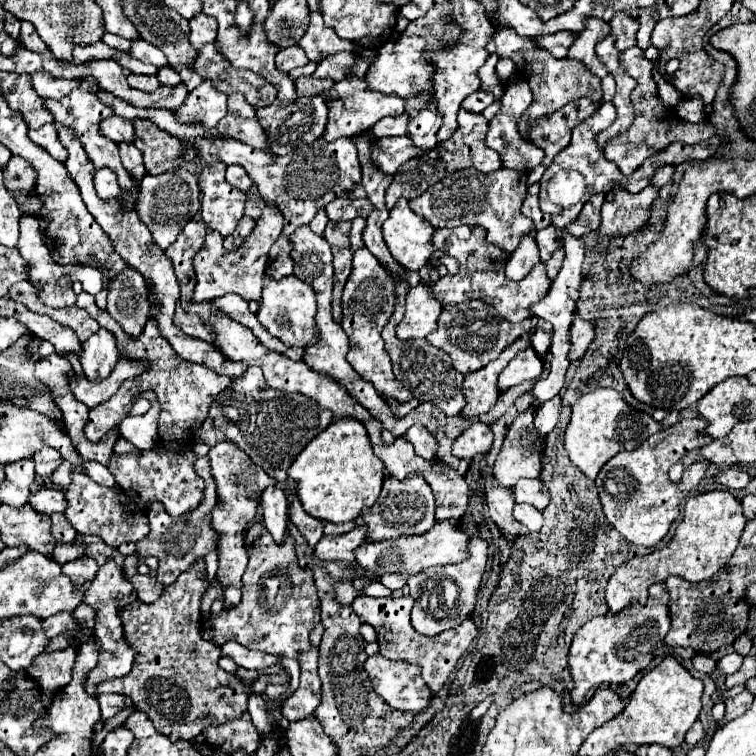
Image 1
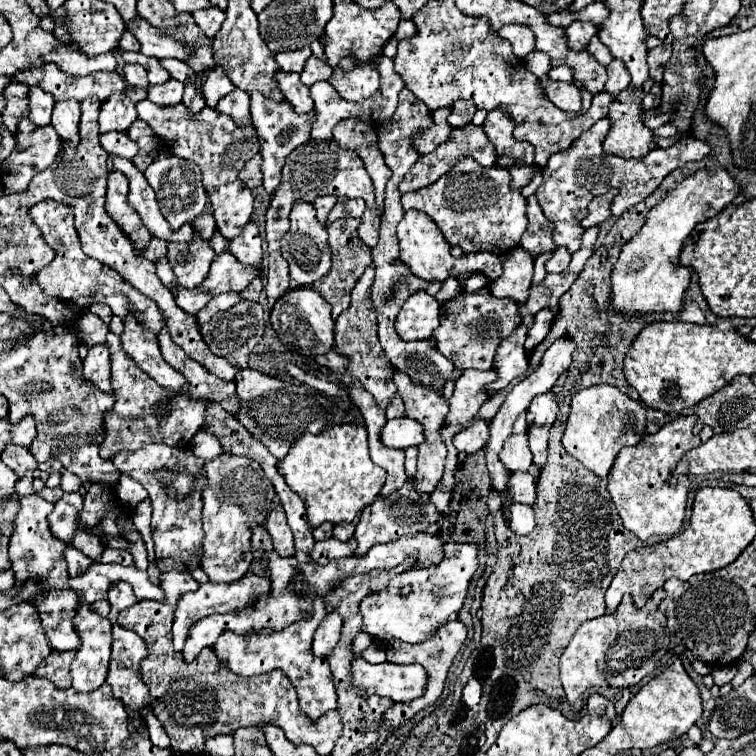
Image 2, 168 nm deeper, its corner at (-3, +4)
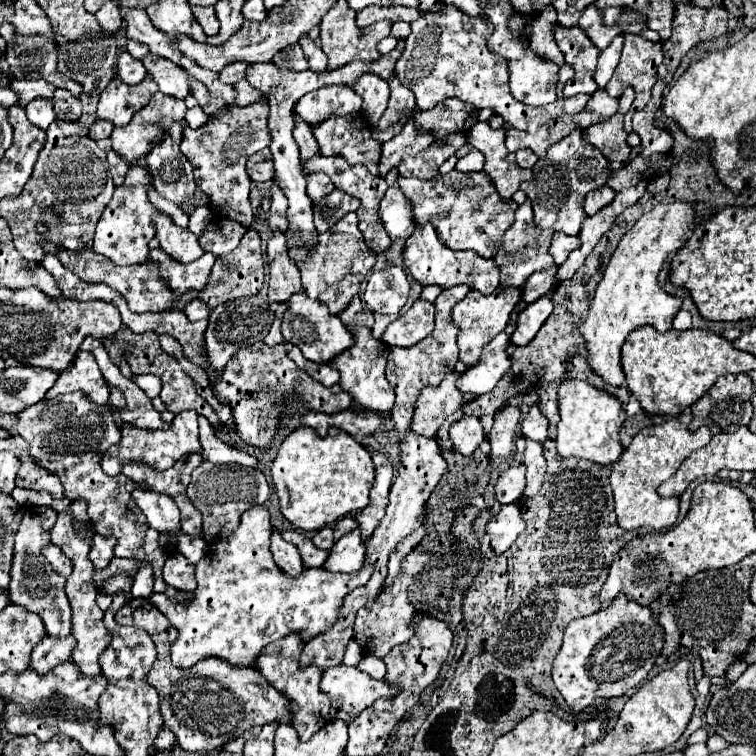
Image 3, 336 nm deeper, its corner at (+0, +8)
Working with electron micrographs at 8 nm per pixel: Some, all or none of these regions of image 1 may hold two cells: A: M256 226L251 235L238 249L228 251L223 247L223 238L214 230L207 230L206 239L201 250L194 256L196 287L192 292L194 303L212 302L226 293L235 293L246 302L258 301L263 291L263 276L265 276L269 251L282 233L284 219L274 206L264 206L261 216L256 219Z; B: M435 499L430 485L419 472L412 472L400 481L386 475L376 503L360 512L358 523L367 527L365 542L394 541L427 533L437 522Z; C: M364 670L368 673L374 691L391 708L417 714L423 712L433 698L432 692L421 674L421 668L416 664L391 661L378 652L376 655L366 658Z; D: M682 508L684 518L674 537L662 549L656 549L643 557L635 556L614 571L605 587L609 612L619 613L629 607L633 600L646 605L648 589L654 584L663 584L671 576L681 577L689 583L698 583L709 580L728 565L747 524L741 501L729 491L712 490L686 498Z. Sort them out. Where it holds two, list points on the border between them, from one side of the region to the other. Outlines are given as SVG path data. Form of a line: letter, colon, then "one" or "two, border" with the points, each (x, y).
A: one
B: one
C: one
D: one

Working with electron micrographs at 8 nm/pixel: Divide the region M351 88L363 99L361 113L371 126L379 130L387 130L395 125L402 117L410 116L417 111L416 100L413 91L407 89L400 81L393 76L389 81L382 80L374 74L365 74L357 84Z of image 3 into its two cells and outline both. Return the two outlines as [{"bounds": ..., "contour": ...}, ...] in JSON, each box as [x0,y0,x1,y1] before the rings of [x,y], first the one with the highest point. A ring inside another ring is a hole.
[{"bounds":[351,74,390,126],"contour":[[[365,74],[351,88],[363,99],[361,113],[371,126],[377,126],[389,101],[390,88],[386,80],[374,74]]]},{"bounds":[377,76,417,130],"contour":[[[393,76],[389,81],[390,95],[386,110],[379,119],[377,128],[387,130],[395,125],[402,117],[410,116],[417,111],[416,100],[413,91],[407,89]]]}]

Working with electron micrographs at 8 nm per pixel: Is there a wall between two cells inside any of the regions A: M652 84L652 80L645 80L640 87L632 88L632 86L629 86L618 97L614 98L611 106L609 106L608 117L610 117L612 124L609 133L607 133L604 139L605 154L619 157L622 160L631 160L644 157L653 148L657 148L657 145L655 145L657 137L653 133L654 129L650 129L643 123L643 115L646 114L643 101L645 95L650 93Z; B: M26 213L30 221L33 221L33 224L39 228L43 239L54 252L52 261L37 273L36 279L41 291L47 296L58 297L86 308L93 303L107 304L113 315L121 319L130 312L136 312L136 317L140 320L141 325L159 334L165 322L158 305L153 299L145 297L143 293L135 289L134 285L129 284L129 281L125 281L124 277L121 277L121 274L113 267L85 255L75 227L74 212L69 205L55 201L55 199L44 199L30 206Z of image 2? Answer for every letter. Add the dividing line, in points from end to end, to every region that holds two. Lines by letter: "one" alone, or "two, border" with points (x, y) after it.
A: one
B: one

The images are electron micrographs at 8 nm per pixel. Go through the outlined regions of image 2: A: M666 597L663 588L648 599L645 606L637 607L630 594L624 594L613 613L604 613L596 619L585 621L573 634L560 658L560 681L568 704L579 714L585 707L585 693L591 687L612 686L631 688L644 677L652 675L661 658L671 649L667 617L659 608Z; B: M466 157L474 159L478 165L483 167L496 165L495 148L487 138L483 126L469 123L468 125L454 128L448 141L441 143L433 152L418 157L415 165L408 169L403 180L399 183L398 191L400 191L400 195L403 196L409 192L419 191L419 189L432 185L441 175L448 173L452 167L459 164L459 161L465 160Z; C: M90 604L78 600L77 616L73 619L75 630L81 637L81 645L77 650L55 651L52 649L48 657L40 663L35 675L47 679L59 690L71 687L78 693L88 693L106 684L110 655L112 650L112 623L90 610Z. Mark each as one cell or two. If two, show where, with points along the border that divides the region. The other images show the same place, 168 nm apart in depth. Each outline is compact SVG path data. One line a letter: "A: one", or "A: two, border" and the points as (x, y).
A: one
B: one
C: two, border (76, 650), (69, 666), (72, 686)

